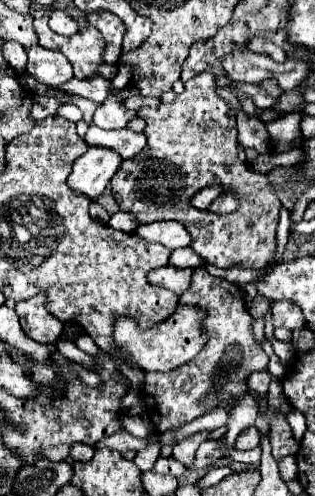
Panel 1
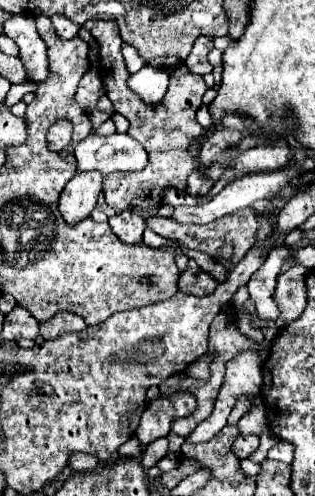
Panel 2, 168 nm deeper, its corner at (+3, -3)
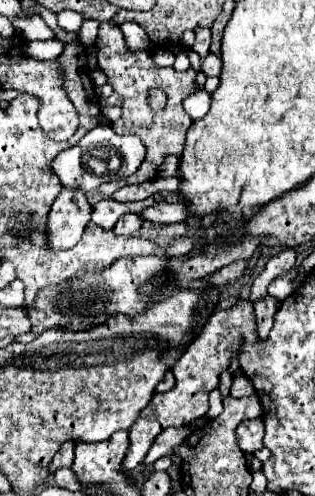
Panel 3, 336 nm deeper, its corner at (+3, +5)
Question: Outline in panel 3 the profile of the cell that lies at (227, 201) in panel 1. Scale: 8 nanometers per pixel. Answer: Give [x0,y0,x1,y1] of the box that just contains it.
[139,202,187,224]

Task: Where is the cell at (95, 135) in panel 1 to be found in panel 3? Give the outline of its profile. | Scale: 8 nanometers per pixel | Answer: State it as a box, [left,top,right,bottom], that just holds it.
[51,126,145,194]

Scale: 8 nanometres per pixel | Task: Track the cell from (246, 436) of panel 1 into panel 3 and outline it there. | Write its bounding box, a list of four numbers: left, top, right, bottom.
[237,418,265,454]

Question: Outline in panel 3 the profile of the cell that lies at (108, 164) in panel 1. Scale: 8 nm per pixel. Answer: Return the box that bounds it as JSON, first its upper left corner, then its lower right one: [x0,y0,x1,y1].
[47,188,91,250]

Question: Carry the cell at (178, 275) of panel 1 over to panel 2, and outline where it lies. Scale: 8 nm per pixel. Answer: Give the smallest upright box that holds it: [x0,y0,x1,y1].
[177,266,217,296]

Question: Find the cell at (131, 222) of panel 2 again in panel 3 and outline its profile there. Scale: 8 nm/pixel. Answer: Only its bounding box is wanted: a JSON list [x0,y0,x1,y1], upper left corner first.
[113,214,143,236]

